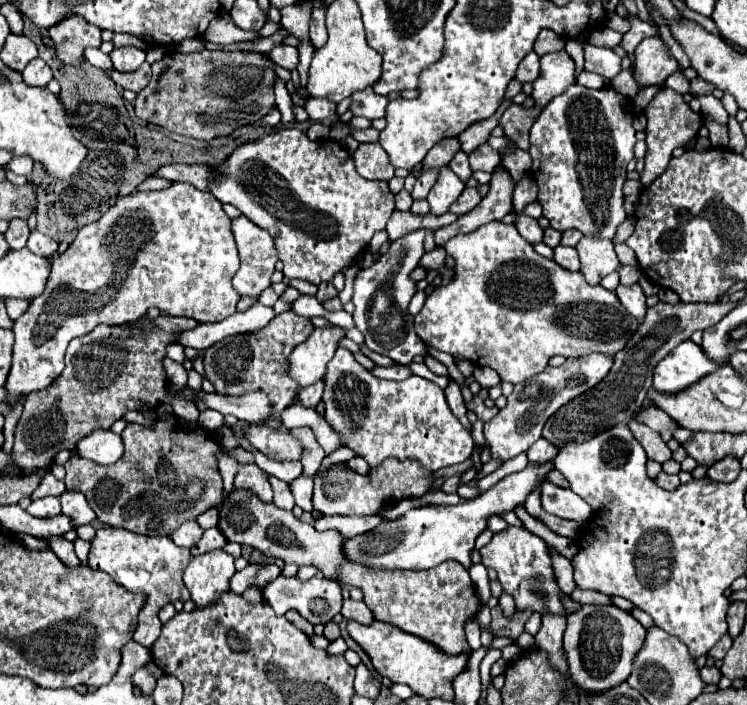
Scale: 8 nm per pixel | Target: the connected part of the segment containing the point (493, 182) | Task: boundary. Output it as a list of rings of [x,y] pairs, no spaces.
[[[496,167],[490,179],[490,191],[480,201],[480,205],[470,213],[458,217],[458,221],[454,221],[452,225],[434,231],[436,247],[444,247],[446,241],[458,233],[470,233],[490,221],[500,221],[504,215],[512,211],[512,191],[514,181],[510,173],[504,167]]]

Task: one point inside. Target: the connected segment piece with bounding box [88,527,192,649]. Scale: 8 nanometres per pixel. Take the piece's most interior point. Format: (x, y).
(151, 565)

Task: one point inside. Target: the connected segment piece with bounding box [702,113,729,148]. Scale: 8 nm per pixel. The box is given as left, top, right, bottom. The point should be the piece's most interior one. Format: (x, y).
(718, 134)

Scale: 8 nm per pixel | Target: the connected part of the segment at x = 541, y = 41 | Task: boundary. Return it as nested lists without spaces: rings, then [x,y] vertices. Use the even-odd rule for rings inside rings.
[[[544,29],[540,31],[536,43],[534,43],[534,51],[538,51],[538,55],[546,55],[546,53],[552,53],[552,51],[562,51],[564,49],[564,39],[558,37],[556,33],[552,33],[550,29]]]

